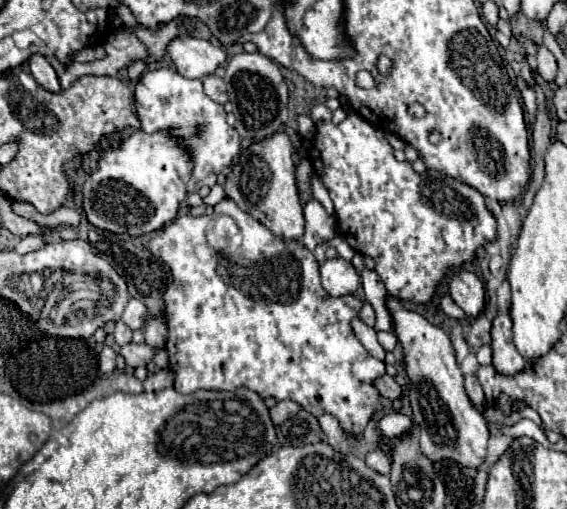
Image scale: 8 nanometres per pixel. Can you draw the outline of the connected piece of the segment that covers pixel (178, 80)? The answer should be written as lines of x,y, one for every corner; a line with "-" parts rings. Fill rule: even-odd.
156,69
156,71
148,71
140,77
138,85
136,85
136,113
138,119
142,123
142,129
146,133
150,131
158,131
158,129
172,129
174,135
178,135
180,139
184,139
184,143
192,149
194,153
194,177
188,183
188,191
198,191
198,187
204,183
204,179
210,173
220,173
224,167
230,165
230,161
238,155
240,151
240,135
234,127
230,127
226,123
226,111
222,105
214,103
202,89
202,81
198,79
186,79
182,77
178,71
174,69

